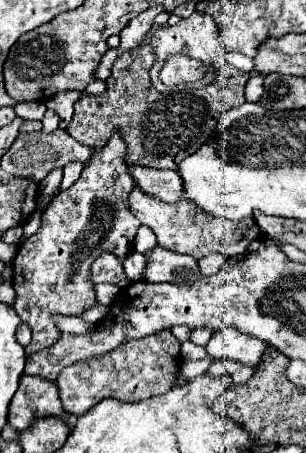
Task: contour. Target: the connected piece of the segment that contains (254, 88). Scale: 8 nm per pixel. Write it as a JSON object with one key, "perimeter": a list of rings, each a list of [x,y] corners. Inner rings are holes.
{"perimeter":[[[261,75],[252,76],[245,86],[245,99],[247,102],[259,102],[264,93],[264,77]]]}

